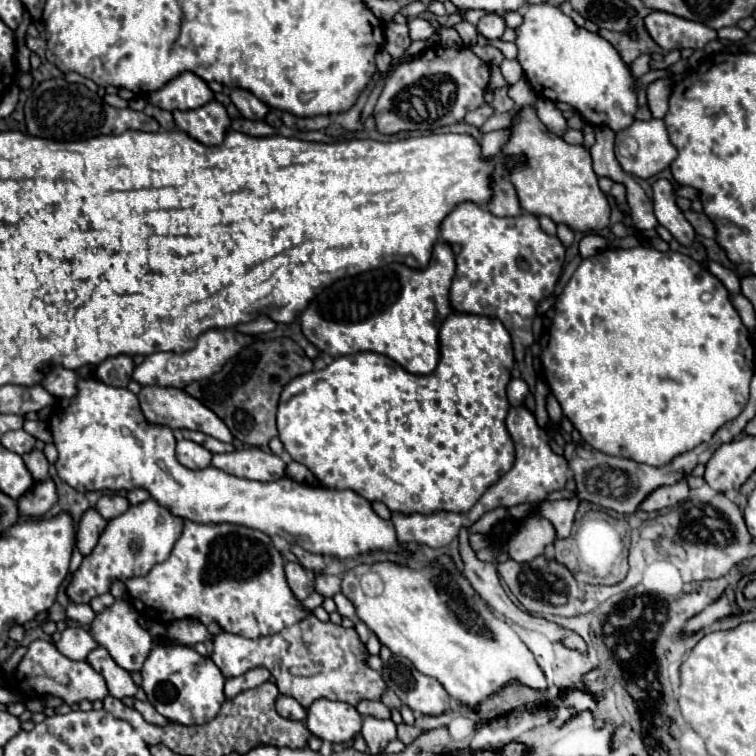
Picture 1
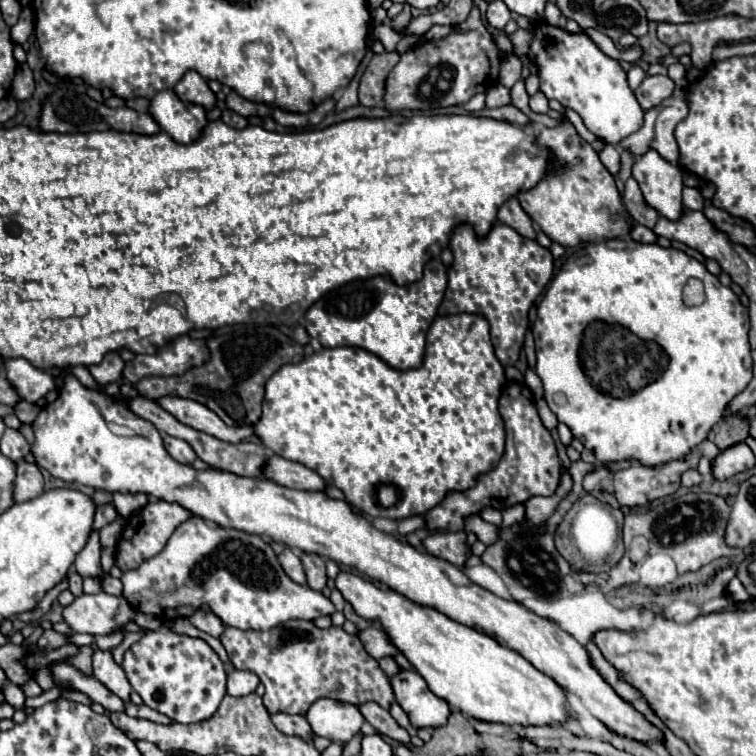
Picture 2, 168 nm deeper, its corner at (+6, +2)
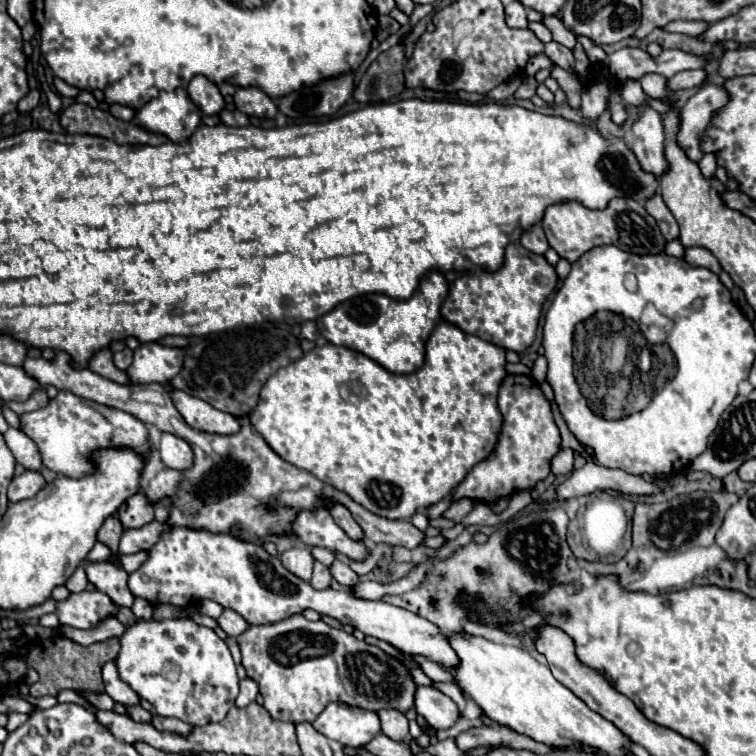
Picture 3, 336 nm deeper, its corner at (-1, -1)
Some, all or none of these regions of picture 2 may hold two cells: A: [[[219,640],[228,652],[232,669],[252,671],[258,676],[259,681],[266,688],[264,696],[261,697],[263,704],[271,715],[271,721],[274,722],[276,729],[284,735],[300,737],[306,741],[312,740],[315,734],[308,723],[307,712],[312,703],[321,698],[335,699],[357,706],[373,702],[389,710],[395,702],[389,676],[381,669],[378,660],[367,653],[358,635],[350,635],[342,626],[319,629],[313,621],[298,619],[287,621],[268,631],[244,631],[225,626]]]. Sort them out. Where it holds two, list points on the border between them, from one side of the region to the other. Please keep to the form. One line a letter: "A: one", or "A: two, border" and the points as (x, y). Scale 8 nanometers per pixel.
A: two, border (271, 715), (276, 712), (285, 712), (306, 716)

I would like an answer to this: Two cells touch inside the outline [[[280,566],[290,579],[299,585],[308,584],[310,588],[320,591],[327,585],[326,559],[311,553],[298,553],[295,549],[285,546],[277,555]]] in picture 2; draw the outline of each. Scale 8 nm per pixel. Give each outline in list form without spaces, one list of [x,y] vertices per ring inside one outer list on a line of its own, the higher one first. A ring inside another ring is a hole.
[[[285,546],[282,553],[277,555],[277,558],[280,566],[282,566],[282,569],[284,569],[284,572],[286,572],[286,575],[288,575],[292,581],[299,585],[306,584],[305,570],[298,551]]]
[[[305,552],[300,553],[300,559],[305,570],[306,584],[314,590],[323,590],[329,578],[326,575],[326,559],[320,555]]]

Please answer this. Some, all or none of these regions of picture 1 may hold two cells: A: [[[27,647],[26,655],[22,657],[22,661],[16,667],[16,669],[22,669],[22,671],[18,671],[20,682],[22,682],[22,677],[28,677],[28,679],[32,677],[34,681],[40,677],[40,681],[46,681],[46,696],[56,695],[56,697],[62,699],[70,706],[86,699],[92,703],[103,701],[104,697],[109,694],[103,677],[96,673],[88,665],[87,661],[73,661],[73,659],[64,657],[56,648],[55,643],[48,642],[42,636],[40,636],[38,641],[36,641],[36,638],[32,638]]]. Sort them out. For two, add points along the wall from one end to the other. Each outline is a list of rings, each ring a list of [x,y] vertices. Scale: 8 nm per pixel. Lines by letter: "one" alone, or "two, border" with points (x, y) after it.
A: one

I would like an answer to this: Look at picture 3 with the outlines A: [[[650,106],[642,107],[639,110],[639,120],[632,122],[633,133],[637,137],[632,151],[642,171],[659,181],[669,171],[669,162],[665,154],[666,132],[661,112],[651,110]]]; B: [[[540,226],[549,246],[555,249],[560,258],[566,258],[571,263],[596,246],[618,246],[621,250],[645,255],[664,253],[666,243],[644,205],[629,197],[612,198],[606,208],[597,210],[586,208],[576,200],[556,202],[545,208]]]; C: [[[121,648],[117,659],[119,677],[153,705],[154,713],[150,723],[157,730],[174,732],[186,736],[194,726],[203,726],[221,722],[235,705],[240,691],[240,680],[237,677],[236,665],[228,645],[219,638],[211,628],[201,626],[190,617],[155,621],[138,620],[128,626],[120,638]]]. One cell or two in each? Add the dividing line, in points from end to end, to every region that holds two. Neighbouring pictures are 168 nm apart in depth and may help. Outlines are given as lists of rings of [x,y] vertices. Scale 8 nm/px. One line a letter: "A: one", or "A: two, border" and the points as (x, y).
A: one
B: one
C: two, border (154, 713), (156, 712), (168, 717), (177, 717), (192, 726)

